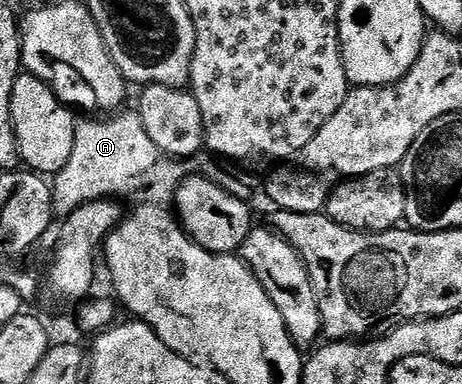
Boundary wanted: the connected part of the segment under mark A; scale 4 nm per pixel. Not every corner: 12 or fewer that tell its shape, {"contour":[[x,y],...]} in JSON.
{"contour":[[135,111],[77,121],[53,212],[141,197],[168,206],[190,175],[253,189],[205,155],[161,153]]}

